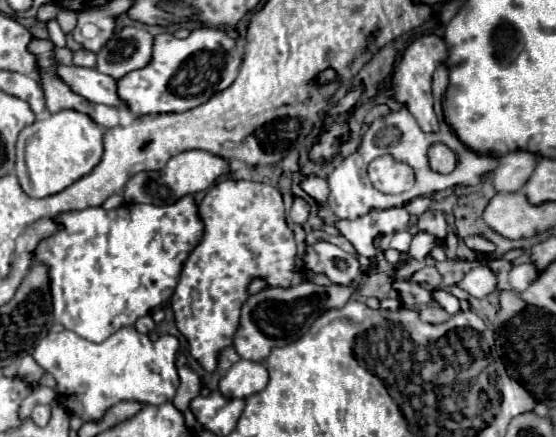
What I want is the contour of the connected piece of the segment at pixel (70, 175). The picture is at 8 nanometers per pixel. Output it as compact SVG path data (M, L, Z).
M61 110L47 120L23 128L17 140L17 178L25 194L45 198L63 192L79 178L87 176L103 156L103 130L83 112Z

